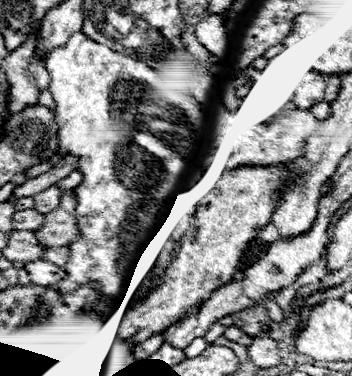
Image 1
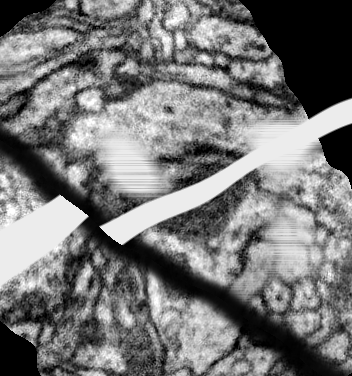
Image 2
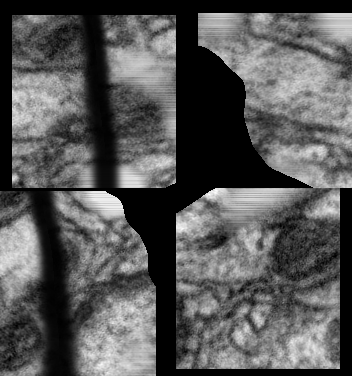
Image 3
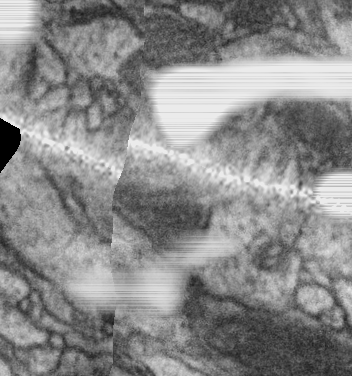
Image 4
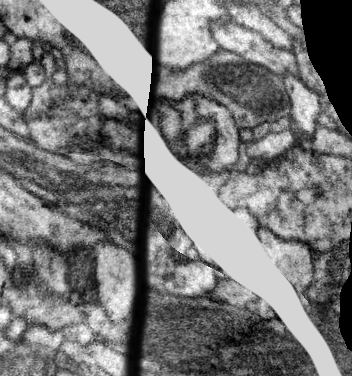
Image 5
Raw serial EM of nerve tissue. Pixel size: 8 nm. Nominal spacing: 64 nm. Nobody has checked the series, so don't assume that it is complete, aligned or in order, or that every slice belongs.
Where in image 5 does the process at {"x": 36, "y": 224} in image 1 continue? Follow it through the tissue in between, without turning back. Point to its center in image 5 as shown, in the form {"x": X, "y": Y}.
{"x": 18, "y": 93}

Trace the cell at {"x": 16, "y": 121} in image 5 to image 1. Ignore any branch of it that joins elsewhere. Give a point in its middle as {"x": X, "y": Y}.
{"x": 23, "y": 246}

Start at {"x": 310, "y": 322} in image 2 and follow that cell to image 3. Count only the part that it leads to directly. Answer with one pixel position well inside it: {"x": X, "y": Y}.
{"x": 208, "y": 307}

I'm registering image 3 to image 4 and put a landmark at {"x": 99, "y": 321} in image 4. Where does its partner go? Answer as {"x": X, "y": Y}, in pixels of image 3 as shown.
{"x": 46, "y": 139}

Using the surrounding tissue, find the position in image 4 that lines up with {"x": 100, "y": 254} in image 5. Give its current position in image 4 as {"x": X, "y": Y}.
{"x": 136, "y": 259}

